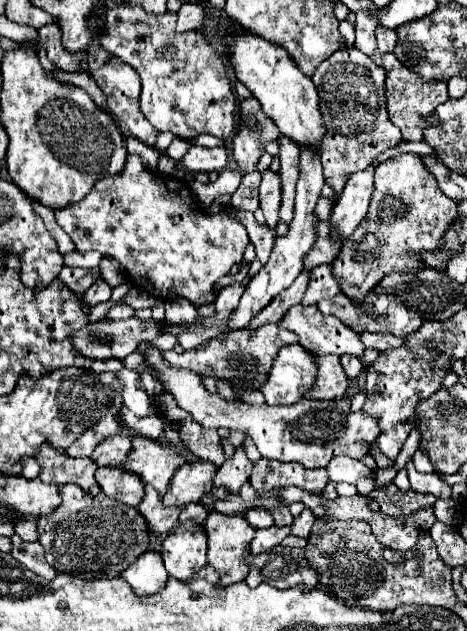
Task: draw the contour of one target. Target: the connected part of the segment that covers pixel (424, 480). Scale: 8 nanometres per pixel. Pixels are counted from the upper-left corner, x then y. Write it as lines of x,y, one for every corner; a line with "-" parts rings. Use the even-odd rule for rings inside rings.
407,460
405,468
407,468
409,482
411,482
411,488
413,490
417,490
417,492
431,492
433,496
443,498
443,500
449,500
451,498
451,486
445,484
439,478
439,474
421,474
421,472
417,472
413,460

